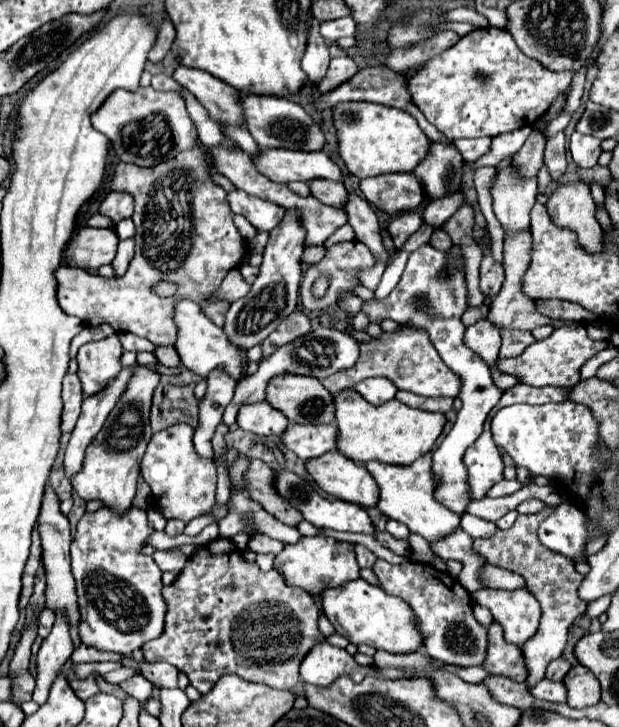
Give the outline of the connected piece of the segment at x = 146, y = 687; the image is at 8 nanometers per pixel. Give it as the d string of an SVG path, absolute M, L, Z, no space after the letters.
M139 674L139 676L133 676L131 680L127 680L127 682L123 682L123 684L119 684L129 696L133 696L133 698L137 698L139 702L143 702L143 700L149 700L151 696L153 696L153 686Z

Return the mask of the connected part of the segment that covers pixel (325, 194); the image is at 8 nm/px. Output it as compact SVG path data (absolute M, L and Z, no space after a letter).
M311 180L309 182L311 192L317 200L323 204L329 204L333 208L345 210L345 204L349 202L349 192L341 182L329 182L329 180Z

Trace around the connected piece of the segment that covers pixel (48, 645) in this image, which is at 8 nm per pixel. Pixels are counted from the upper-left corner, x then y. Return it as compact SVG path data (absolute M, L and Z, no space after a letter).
M57 614L55 626L51 634L43 640L37 652L37 676L35 676L35 690L33 702L45 704L51 684L55 682L61 666L71 658L73 642L69 636L69 626L63 614Z

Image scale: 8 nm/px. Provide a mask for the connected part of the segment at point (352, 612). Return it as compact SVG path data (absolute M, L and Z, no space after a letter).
M357 578L353 582L345 582L339 588L327 588L321 592L321 608L329 622L335 626L337 634L345 636L351 644L369 644L377 650L385 650L391 654L415 652L423 646L421 634L413 626L411 608L397 596L387 594L383 588Z

